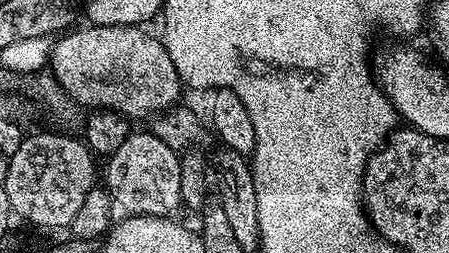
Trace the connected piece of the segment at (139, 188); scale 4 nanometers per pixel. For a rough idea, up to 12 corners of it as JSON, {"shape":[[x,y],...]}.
{"shape":[[131,132],[107,158],[105,186],[129,214],[169,216],[179,154]]}

